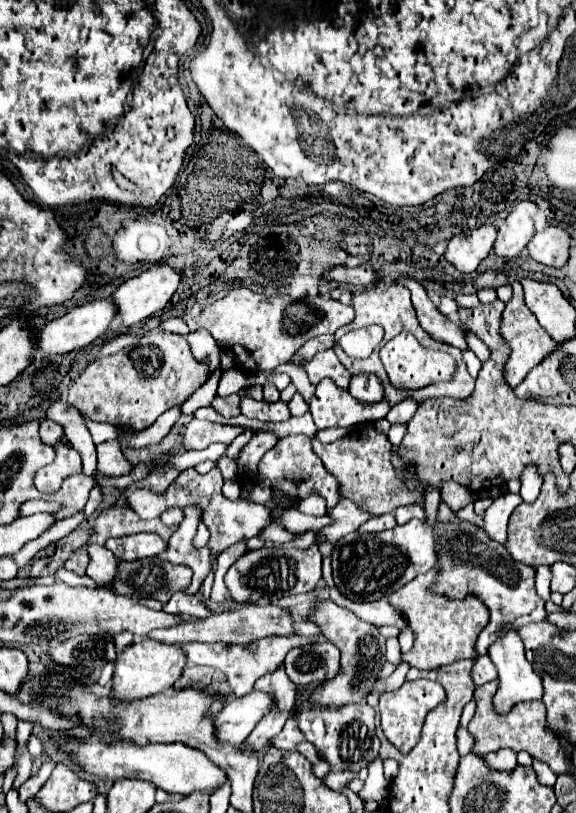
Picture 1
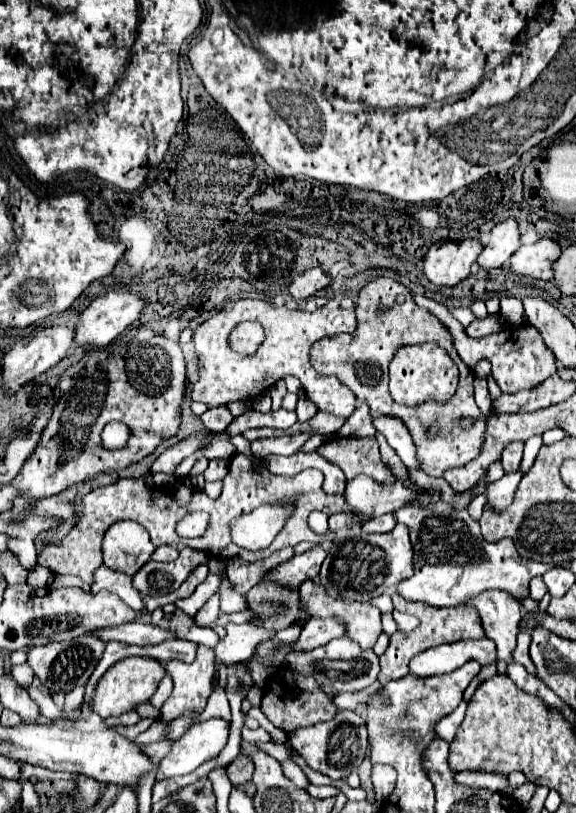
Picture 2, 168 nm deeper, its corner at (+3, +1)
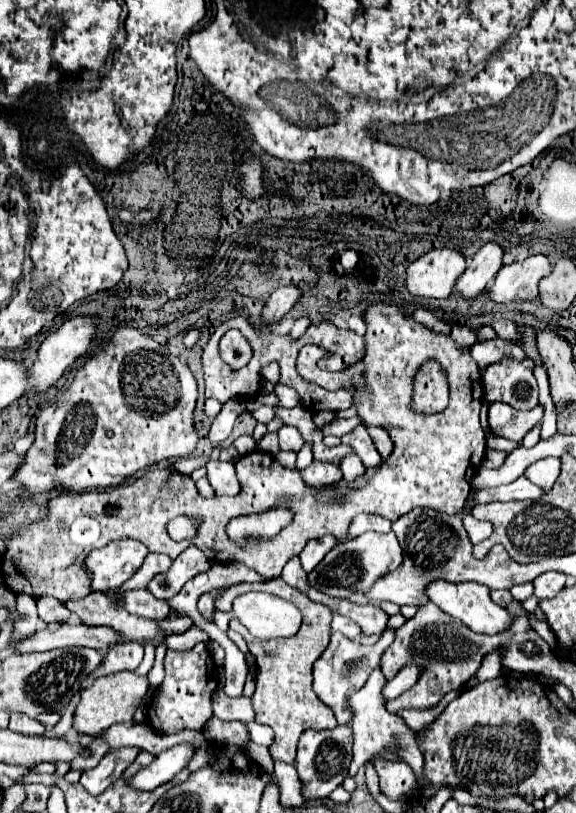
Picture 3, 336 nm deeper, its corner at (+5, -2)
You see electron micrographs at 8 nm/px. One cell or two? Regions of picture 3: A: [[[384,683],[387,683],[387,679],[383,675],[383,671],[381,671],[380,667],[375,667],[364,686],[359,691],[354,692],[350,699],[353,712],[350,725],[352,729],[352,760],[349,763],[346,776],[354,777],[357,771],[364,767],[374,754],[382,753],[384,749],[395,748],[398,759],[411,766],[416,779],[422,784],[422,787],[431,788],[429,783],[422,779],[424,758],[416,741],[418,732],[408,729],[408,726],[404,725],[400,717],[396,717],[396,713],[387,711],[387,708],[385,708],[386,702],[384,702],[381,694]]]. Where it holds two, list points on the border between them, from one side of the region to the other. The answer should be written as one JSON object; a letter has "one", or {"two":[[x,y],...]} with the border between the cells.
{"A":"one"}

